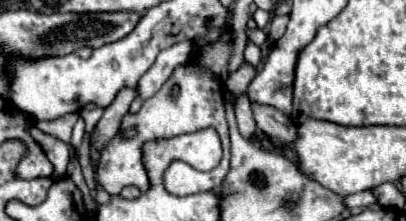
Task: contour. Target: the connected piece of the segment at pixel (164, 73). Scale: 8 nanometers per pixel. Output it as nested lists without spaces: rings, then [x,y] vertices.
[[[178,42],[178,44],[162,50],[158,54],[154,66],[142,76],[142,80],[138,84],[140,96],[132,102],[130,114],[136,114],[140,110],[140,106],[142,106],[142,102],[146,100],[146,96],[152,96],[172,76],[172,72],[178,66],[184,66],[192,52],[194,52],[194,42]]]

